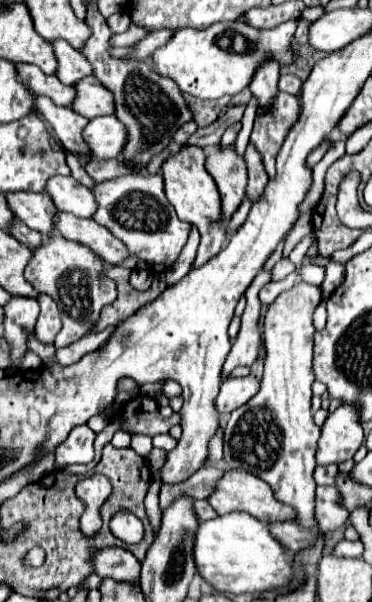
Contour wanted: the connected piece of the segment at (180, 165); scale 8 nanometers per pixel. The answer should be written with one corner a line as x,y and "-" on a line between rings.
185,147
179,153
173,153
163,163
163,179
165,179
165,193
171,205
175,207
179,219
189,221
197,225
201,233
201,245
197,251
197,259
193,267
201,267
201,263
207,263
227,241
227,221
223,221
221,211
221,195
217,189
217,183
205,169
205,153
199,147

